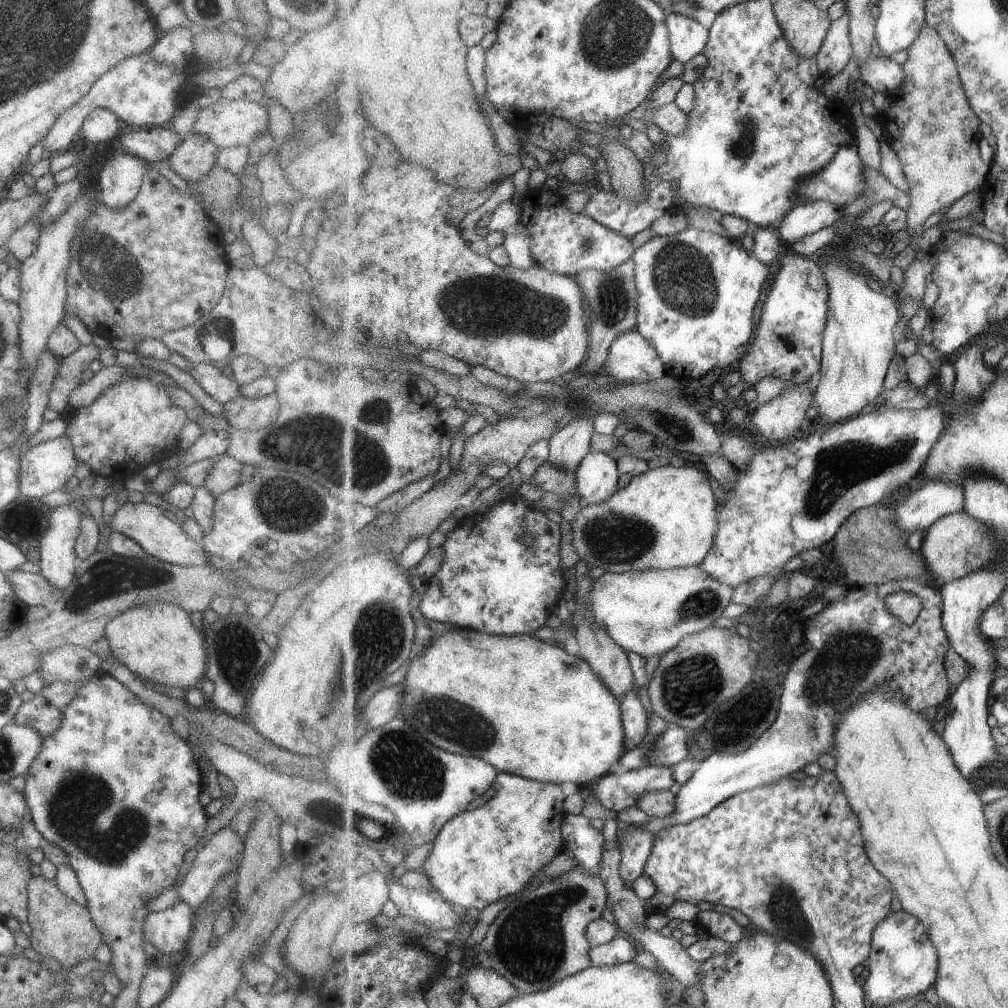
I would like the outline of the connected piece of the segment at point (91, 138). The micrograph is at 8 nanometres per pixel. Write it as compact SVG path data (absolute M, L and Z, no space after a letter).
M102 108L90 110L80 124L79 130L86 144L107 142L121 131L118 118L109 110Z

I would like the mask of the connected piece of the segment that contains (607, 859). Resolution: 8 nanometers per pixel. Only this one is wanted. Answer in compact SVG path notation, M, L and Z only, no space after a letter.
M610 813L610 816L604 820L604 834L607 837L607 853L604 854L604 860L601 861L600 875L604 878L605 884L608 887L609 904L615 917L617 917L617 926L621 933L629 936L642 950L647 950L652 954L657 964L661 968L665 968L667 973L675 977L684 987L700 987L701 963L696 961L687 950L685 942L675 940L673 937L663 936L660 931L652 929L648 925L649 908L647 902L633 891L633 889L625 886L625 881L621 878L620 866L622 863L622 850L620 847L618 830L619 820Z

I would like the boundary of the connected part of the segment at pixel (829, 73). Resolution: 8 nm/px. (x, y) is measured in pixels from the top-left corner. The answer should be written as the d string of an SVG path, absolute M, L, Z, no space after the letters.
M847 12L832 23L828 37L821 47L817 60L820 70L824 72L824 80L843 72L853 58L853 43L850 39L850 16Z

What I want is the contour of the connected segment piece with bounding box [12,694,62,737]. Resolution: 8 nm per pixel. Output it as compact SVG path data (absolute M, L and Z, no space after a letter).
M41 695L22 702L13 715L13 723L31 727L45 737L51 734L60 723L62 710L52 707Z

